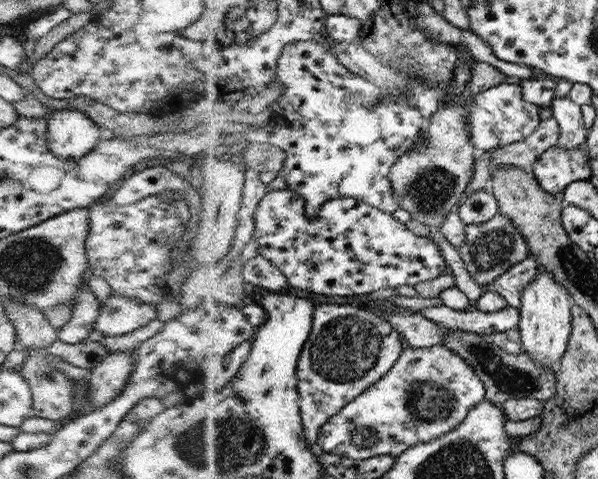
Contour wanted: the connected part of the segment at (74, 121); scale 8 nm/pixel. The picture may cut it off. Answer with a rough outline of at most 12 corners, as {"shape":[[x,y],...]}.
{"shape":[[75,107],[46,120],[48,149],[82,160],[104,137]]}

